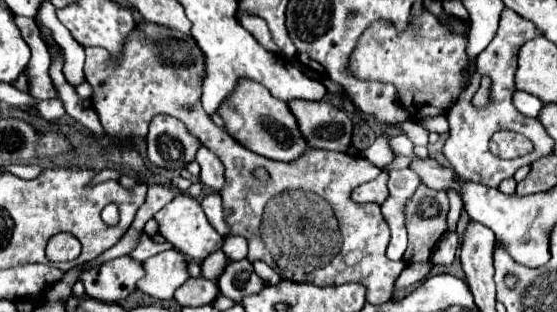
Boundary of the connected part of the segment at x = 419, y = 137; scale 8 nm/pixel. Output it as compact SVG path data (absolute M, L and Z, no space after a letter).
M413 121L401 123L399 127L401 127L401 131L403 131L403 133L407 133L407 135L411 137L411 141L413 141L415 145L427 145L427 139L429 139L429 131L427 131L427 129L423 129L423 127L415 125Z

